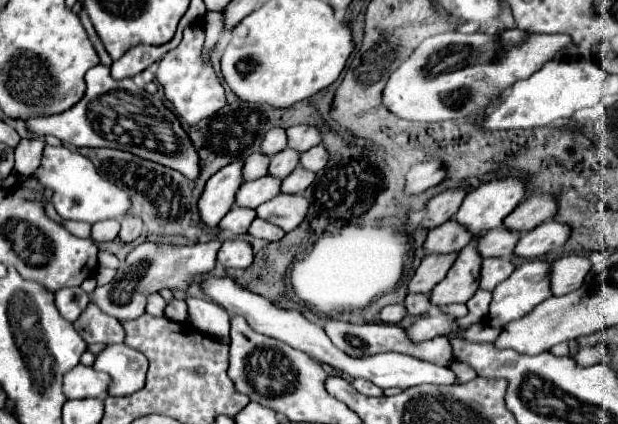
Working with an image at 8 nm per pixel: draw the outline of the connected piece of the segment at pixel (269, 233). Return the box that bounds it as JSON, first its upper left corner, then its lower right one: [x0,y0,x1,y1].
[248,218,286,242]

